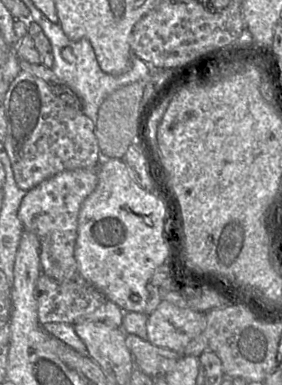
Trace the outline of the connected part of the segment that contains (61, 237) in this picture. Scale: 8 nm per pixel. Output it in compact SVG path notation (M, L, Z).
M97 169L66 170L27 191L21 201L19 218L23 228L35 233L40 241L42 272L59 282L69 281L80 276L74 255L78 215L82 203L95 190L97 184Z

